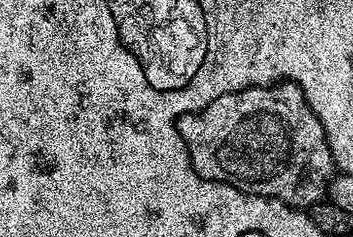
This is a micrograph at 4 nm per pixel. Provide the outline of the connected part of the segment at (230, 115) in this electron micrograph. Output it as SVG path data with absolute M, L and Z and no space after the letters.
M276 82L261 88L242 88L239 92L223 92L221 98L206 101L201 111L179 117L177 127L198 176L206 180L220 180L255 196L282 200L300 210L310 209L312 204L326 197L327 188L337 172L325 130L317 114L313 114L303 91L290 82Z

